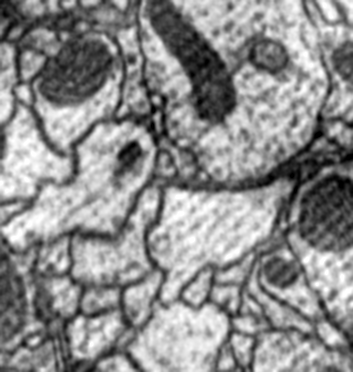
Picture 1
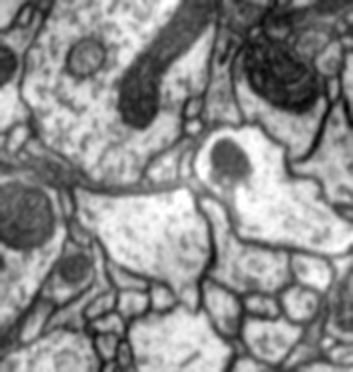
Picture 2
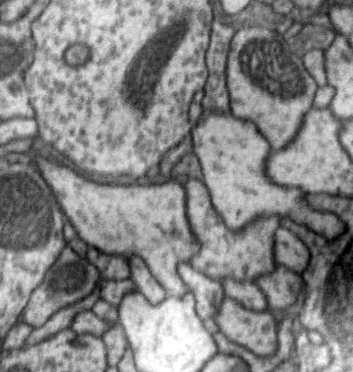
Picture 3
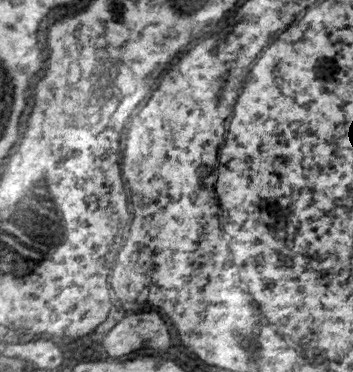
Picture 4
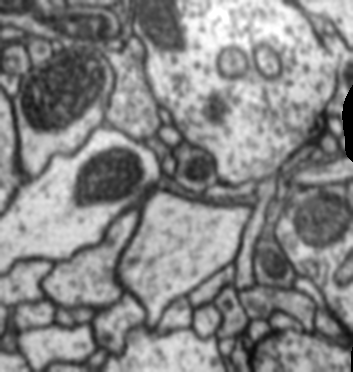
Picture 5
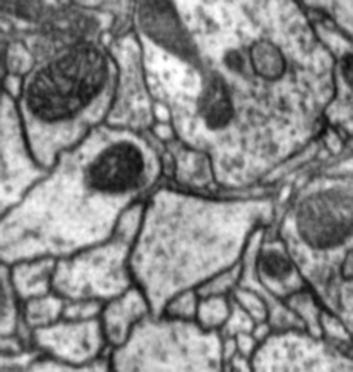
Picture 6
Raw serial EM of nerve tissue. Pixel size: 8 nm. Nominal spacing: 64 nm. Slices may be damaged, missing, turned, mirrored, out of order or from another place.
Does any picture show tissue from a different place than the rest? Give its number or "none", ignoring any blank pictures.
4

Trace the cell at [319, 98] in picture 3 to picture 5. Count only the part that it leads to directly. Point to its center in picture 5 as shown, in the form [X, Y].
[9, 84]

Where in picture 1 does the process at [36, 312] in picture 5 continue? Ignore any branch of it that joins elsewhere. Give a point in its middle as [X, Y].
[62, 295]

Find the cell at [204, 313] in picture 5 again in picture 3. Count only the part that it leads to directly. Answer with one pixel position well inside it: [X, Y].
[113, 291]

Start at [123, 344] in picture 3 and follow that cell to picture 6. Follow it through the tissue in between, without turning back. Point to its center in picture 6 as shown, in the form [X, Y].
[245, 344]

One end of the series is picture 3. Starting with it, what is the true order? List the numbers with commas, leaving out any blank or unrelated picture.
3, 1, 2, 6, 5

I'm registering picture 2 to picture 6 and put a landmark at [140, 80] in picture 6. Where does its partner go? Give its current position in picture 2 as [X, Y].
[212, 80]

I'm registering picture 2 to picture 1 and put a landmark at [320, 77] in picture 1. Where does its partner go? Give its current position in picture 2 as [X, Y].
[32, 77]

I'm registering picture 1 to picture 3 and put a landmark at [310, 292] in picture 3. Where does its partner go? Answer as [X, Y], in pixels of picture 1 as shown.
[42, 292]

